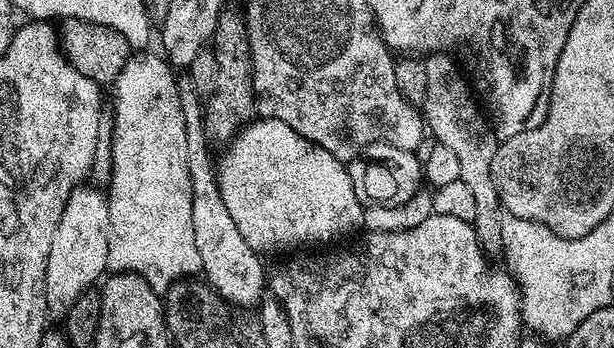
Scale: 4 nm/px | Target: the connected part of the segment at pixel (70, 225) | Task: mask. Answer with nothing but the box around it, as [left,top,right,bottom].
[45,184,113,319]

